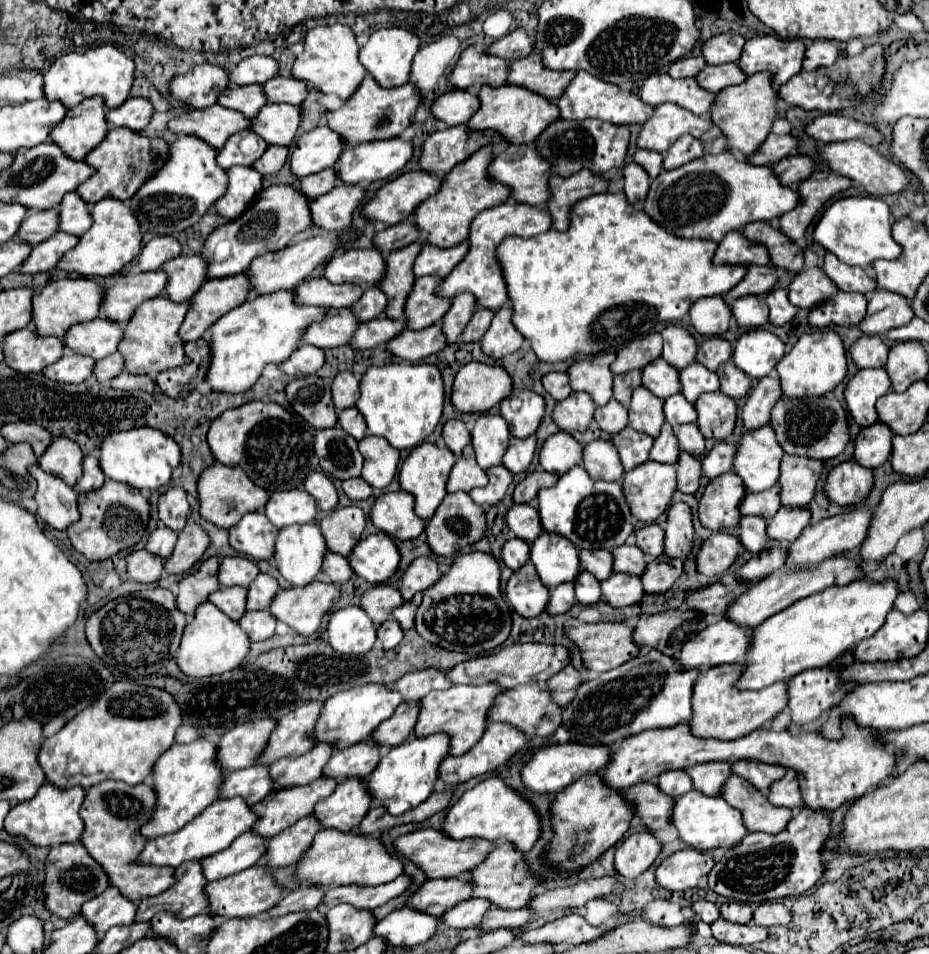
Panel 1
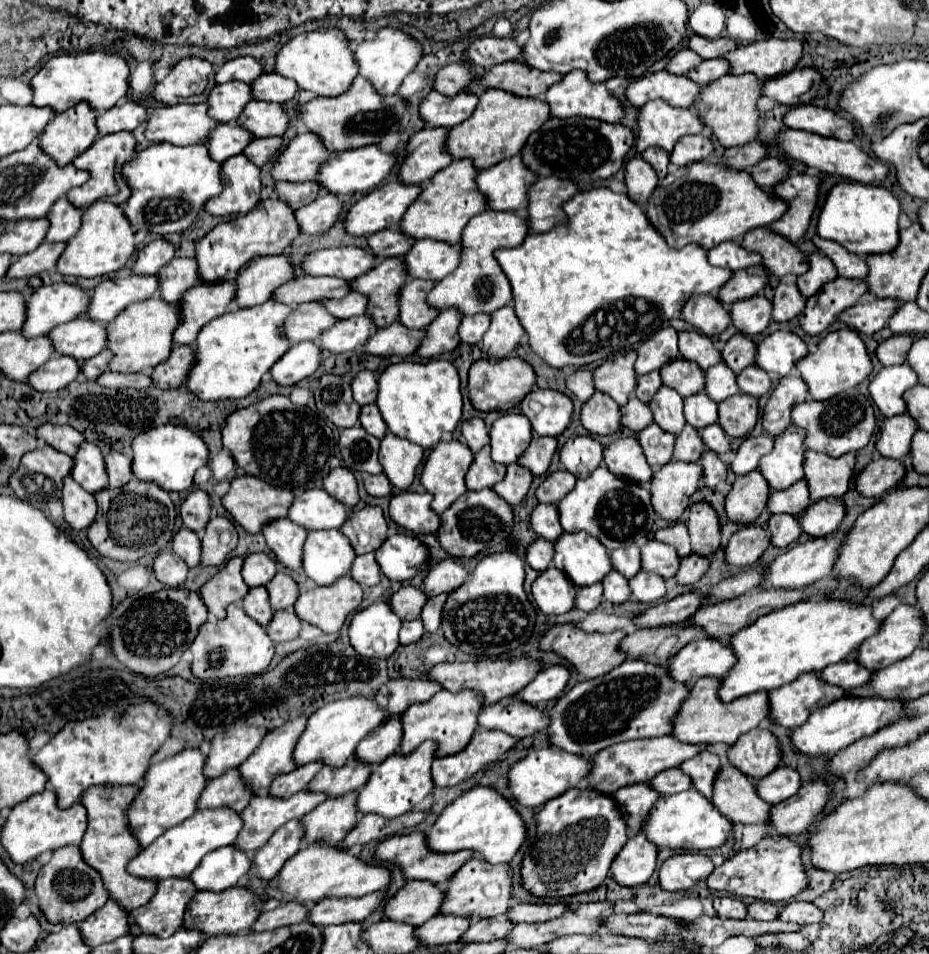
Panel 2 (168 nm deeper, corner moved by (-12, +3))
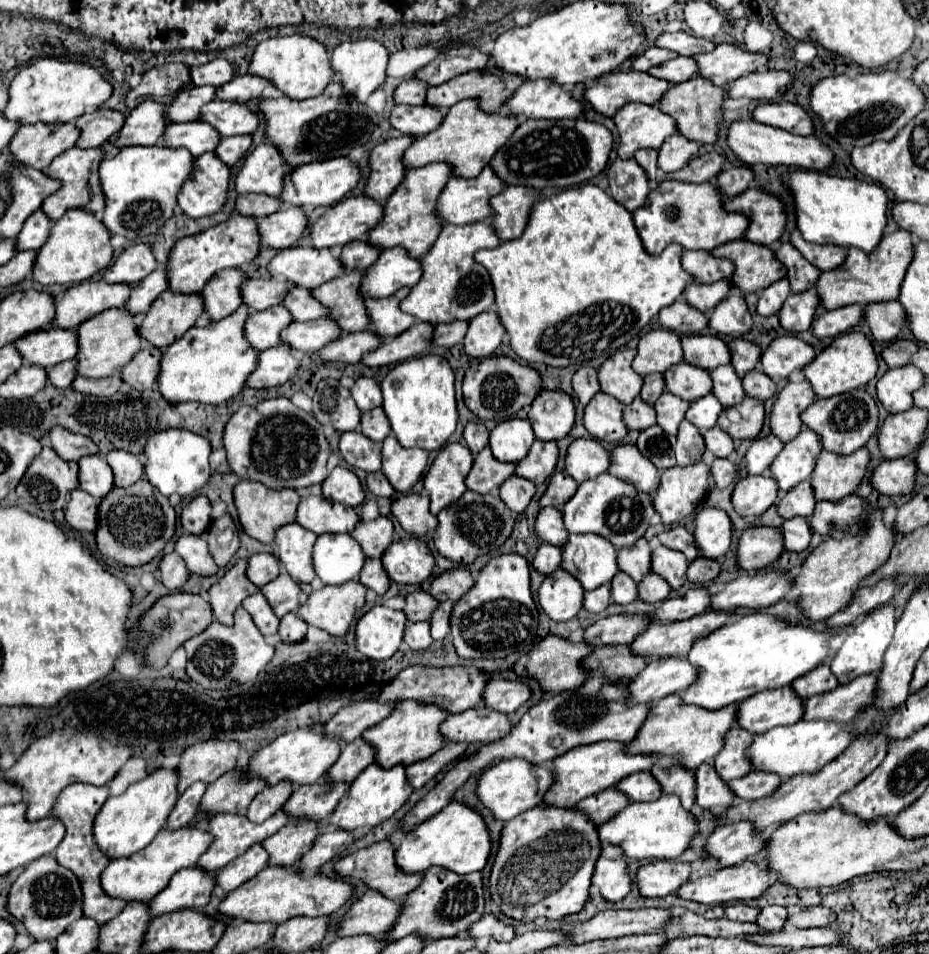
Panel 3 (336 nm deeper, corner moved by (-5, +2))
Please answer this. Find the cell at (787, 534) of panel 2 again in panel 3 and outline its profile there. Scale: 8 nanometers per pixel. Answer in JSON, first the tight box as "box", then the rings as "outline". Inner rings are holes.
{"box":[781,517,811,549],"outline":[[[793,517],[793,519],[787,519],[781,527],[783,531],[783,537],[785,537],[785,549],[807,549],[809,543],[811,543],[811,527],[807,523],[807,519],[803,517]]]}

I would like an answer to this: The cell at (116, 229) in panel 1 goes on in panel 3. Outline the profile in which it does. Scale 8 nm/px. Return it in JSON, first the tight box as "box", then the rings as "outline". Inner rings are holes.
{"box":[33,211,113,285],"outline":[[[67,211],[59,221],[53,223],[47,243],[37,251],[37,259],[33,265],[33,279],[41,285],[67,285],[81,283],[93,277],[97,271],[105,269],[111,263],[113,249],[109,245],[109,231],[103,229],[101,221],[97,221],[87,211]]]}

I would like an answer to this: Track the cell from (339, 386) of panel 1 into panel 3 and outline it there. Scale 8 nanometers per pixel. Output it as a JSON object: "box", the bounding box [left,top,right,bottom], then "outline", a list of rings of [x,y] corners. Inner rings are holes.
{"box":[351,377,383,411],"outline":[[[359,377],[351,389],[351,395],[361,411],[381,407],[381,403],[383,403],[379,383],[375,379],[369,379],[369,377]]]}

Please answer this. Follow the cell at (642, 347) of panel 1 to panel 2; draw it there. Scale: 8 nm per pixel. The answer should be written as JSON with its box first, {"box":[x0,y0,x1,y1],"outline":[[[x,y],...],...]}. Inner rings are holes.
{"box":[634,328,678,374],"outline":[[[664,328],[638,348],[634,370],[636,374],[648,374],[652,370],[660,370],[678,356],[678,334],[674,328]]]}

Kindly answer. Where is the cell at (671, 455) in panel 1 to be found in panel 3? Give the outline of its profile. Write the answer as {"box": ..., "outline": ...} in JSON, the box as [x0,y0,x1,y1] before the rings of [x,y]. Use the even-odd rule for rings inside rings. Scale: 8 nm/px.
{"box":[675,419,705,467],"outline":[[[683,419],[679,425],[677,447],[675,447],[677,465],[685,467],[685,465],[699,463],[703,453],[705,453],[705,441],[703,441],[701,431],[695,425],[691,425],[691,421]]]}

